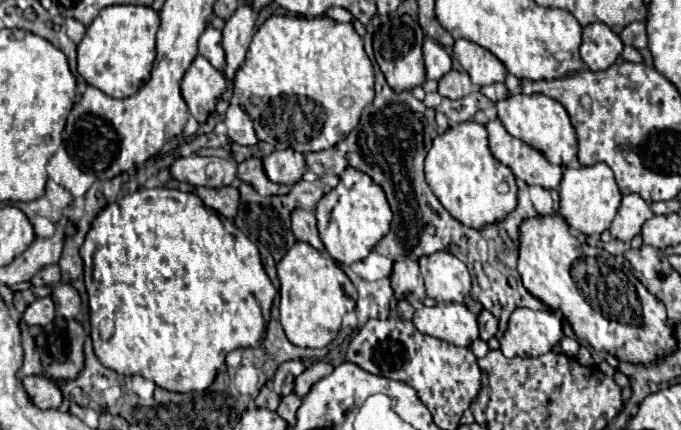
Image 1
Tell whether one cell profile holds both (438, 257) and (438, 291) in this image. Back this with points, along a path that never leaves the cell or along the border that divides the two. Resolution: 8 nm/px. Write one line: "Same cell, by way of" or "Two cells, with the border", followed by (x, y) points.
Same cell, by way of (436, 274)

